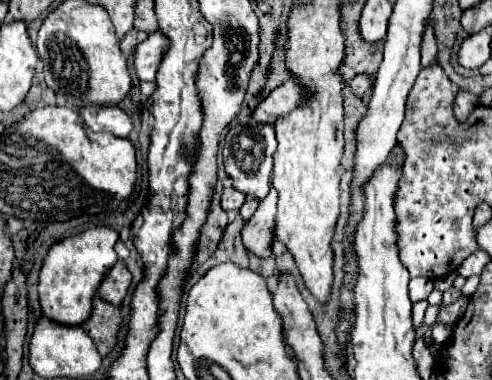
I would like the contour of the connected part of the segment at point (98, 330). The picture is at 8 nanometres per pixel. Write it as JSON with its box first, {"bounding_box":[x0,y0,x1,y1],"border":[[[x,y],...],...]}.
{"bounding_box":[85,295,121,357],"border":[[[99,295],[93,299],[93,313],[91,319],[85,323],[85,333],[93,339],[97,345],[97,351],[107,357],[115,345],[117,335],[121,327],[121,311],[119,307],[113,307],[111,303],[105,303]]]}

